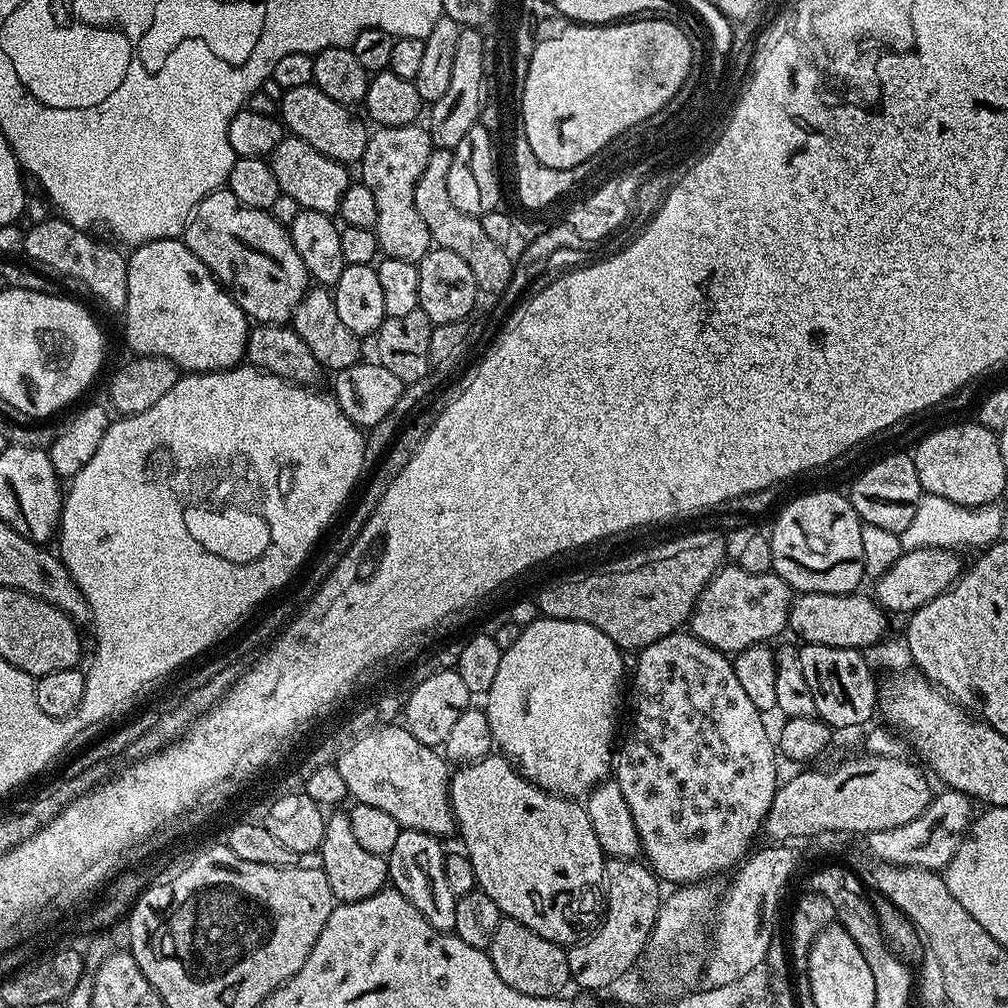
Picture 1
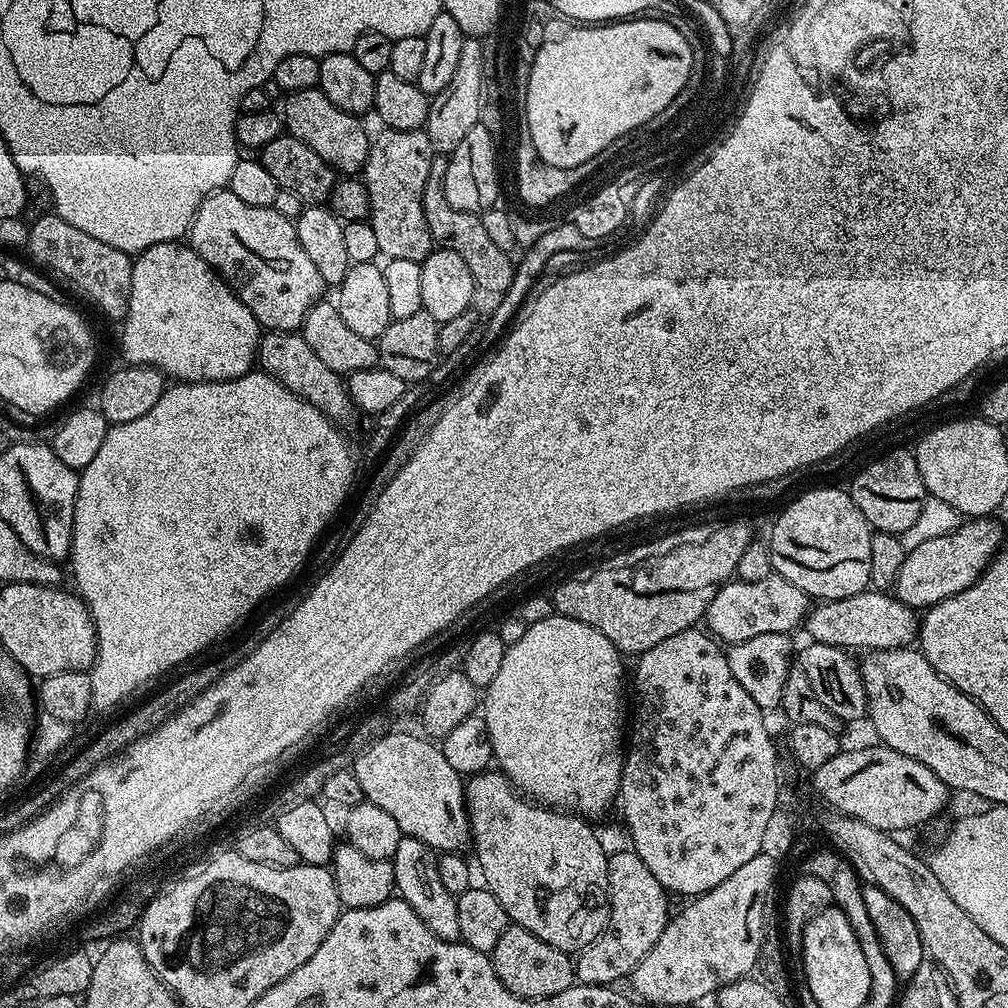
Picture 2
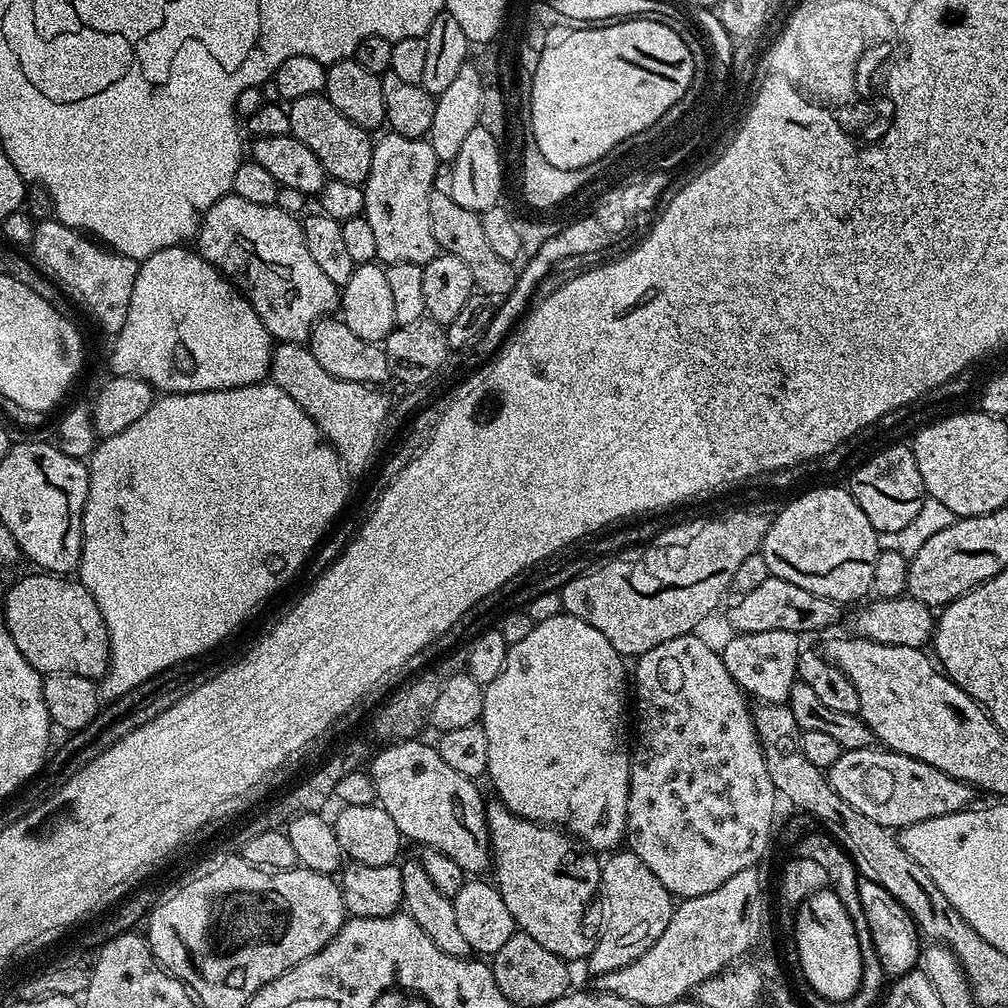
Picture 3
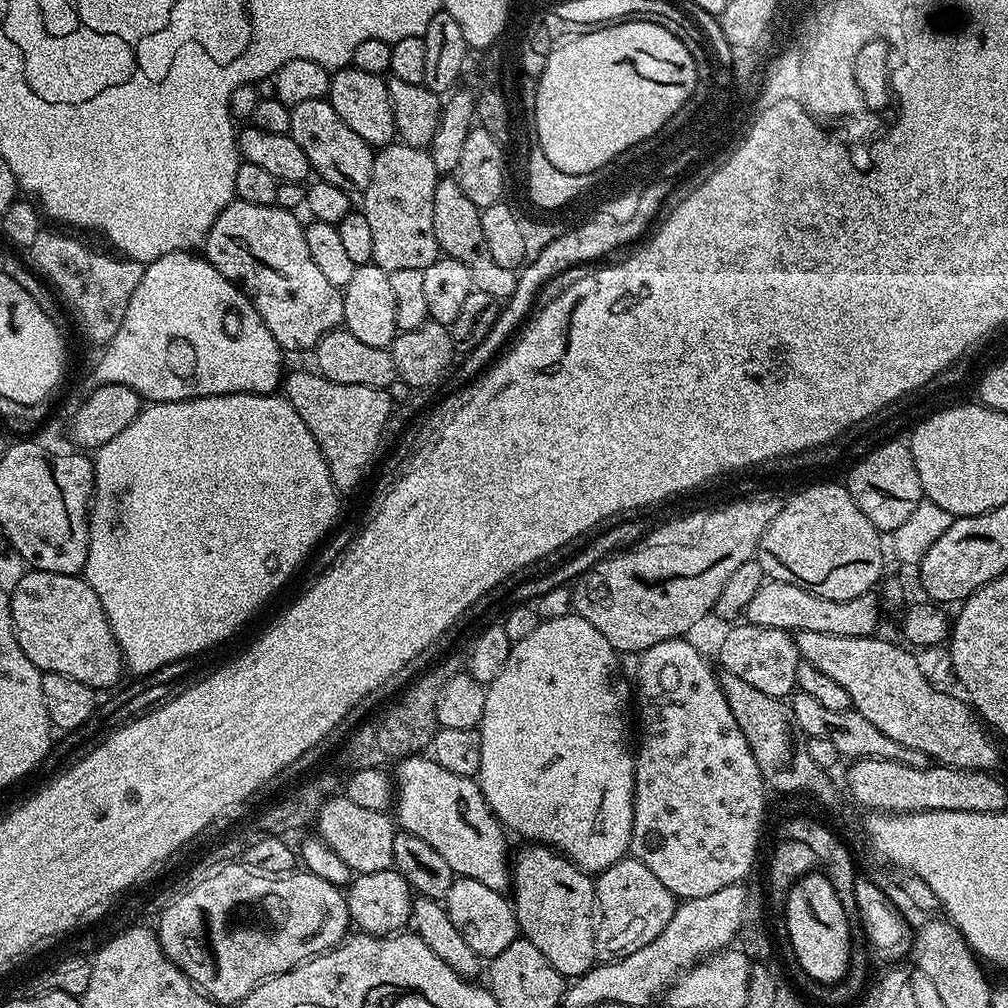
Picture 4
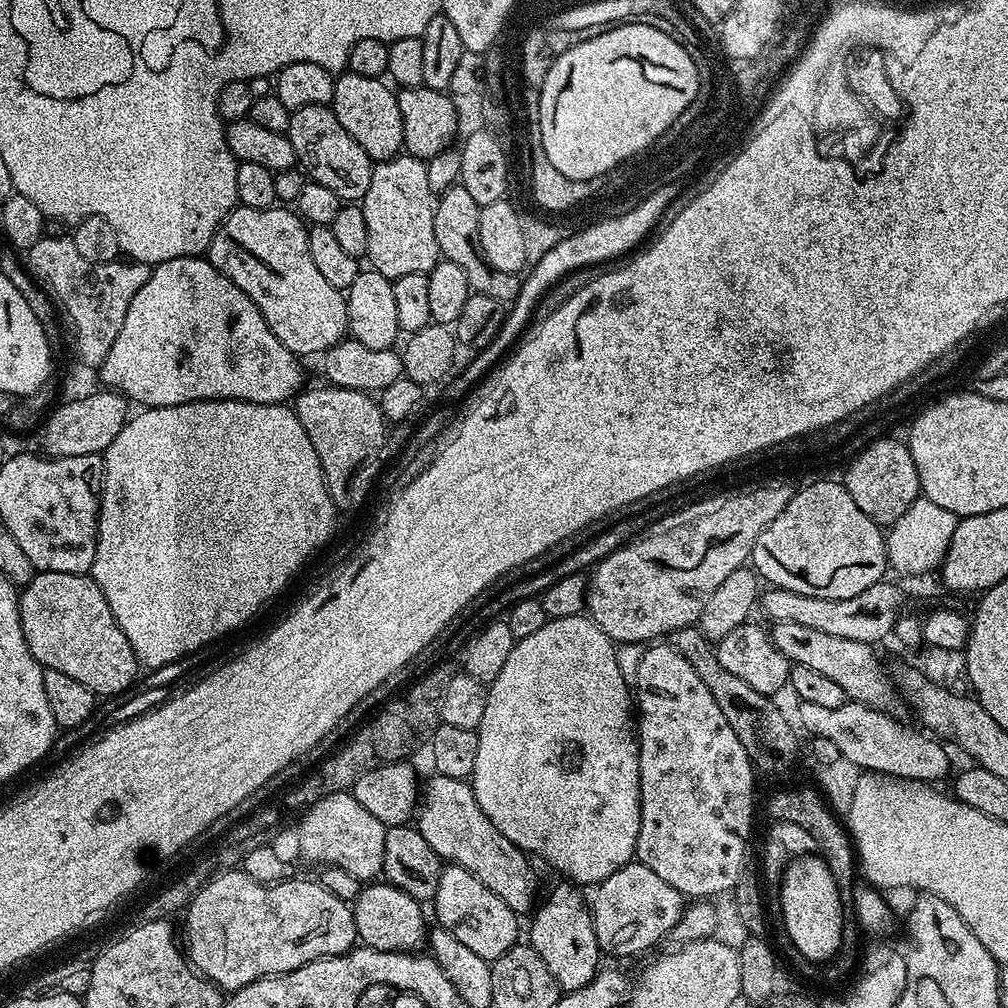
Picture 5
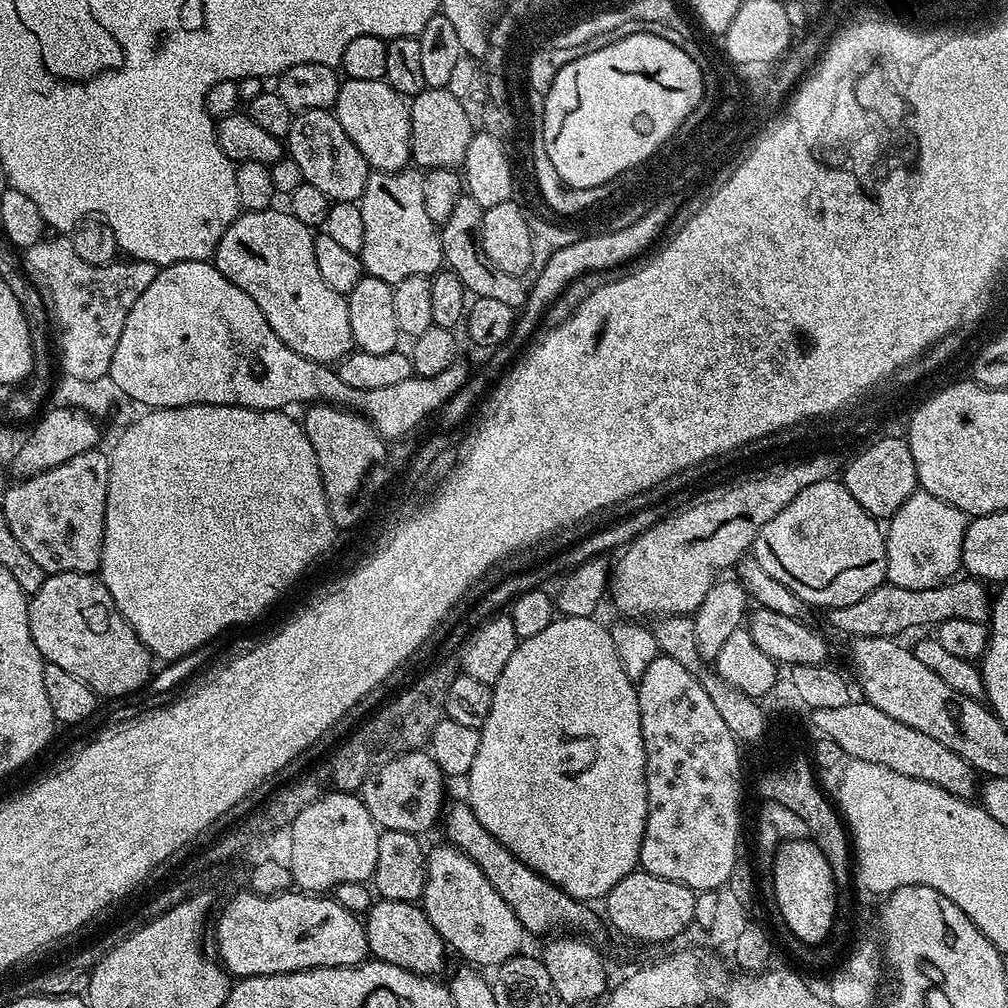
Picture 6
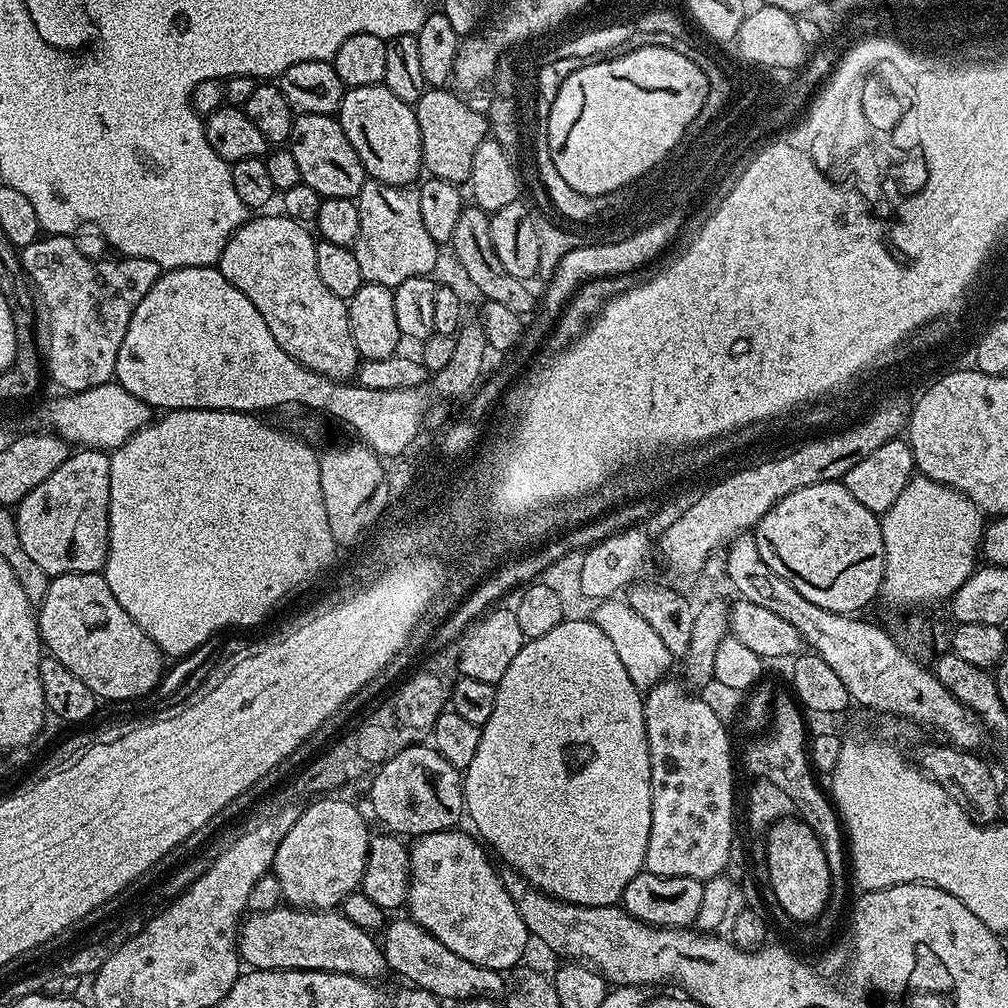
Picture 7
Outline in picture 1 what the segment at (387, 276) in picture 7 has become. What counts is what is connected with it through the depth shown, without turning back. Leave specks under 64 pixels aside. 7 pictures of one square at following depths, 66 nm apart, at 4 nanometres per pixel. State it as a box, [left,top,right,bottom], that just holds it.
[358,123,434,265]

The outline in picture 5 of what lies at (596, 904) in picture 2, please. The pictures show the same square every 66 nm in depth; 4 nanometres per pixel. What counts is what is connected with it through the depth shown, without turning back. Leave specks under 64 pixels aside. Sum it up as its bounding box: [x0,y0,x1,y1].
[526,882,602,993]

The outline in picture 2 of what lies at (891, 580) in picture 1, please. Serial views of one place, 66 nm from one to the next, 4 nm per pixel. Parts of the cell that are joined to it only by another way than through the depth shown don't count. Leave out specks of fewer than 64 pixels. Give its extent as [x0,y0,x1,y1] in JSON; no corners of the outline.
[894,518,1004,610]

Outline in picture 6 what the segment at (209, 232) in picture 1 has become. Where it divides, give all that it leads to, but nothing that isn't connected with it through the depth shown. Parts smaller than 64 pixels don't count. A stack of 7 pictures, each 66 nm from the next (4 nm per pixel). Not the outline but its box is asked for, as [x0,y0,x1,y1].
[214,207,354,365]

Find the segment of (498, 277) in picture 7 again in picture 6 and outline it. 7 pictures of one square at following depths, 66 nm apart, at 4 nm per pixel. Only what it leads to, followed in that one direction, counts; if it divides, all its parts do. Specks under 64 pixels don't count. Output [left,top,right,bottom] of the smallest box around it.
[439,194,528,310]

